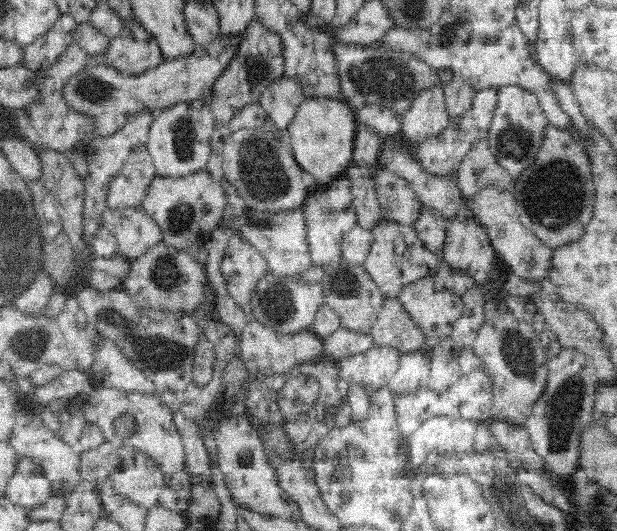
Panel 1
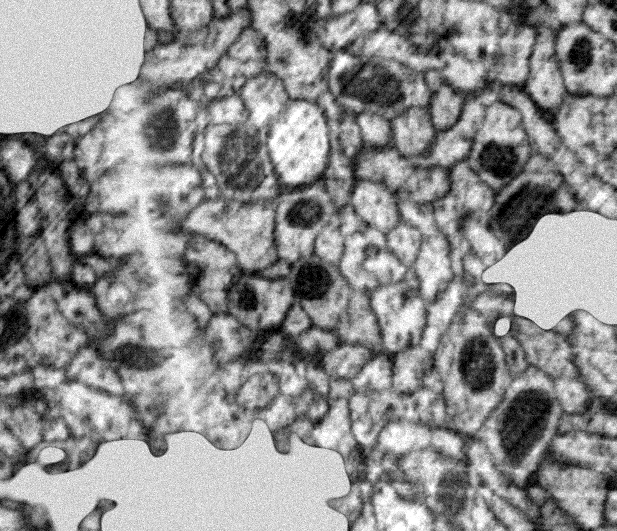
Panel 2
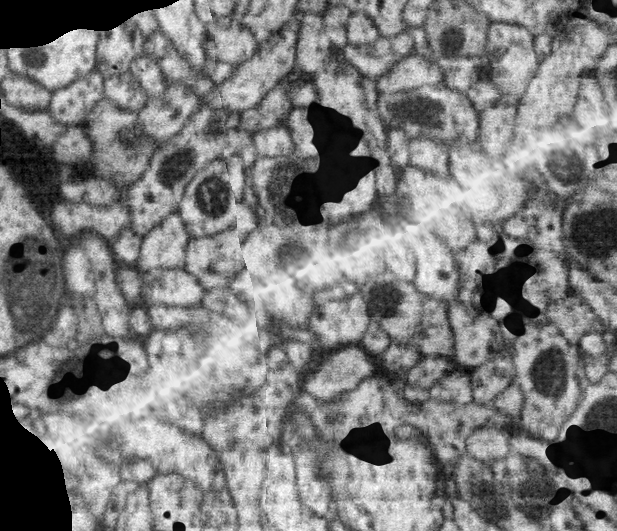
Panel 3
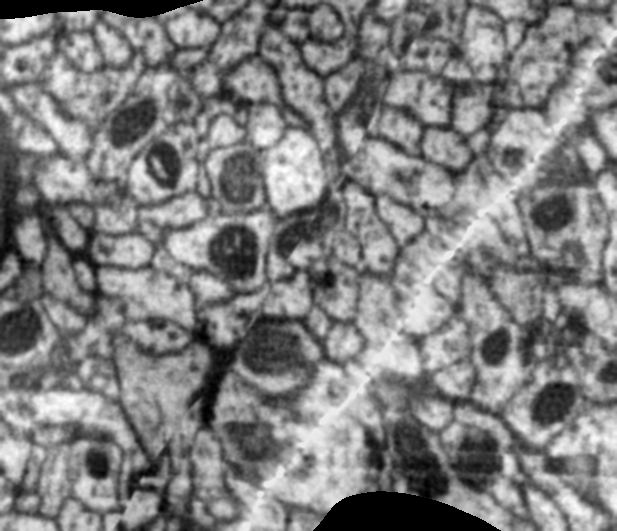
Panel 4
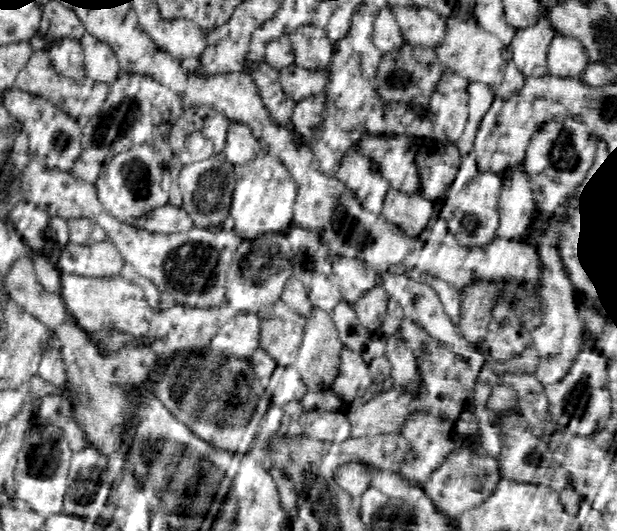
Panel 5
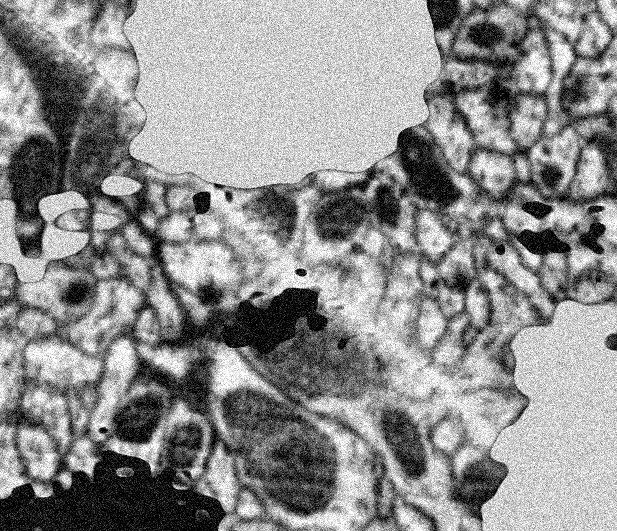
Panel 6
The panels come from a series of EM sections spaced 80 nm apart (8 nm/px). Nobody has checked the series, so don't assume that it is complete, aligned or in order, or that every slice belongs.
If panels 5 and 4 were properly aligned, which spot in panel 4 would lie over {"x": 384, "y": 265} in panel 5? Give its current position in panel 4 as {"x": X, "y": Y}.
{"x": 433, "y": 209}

